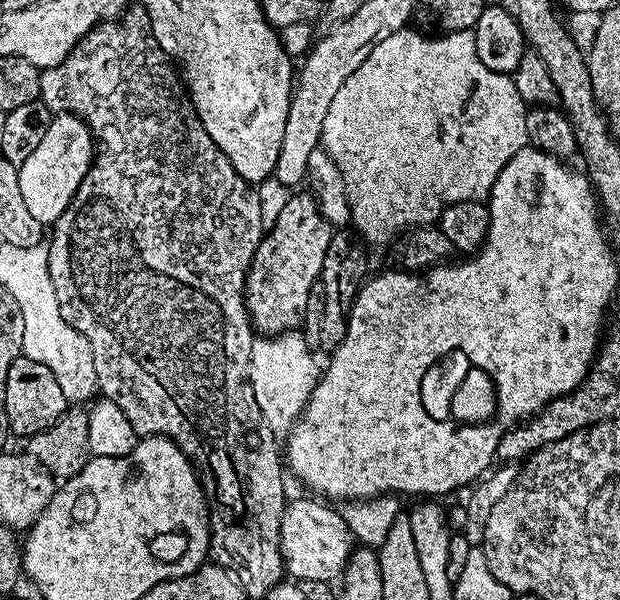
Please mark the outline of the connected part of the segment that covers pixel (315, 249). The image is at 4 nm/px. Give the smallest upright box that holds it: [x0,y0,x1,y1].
[245,191,333,337]

